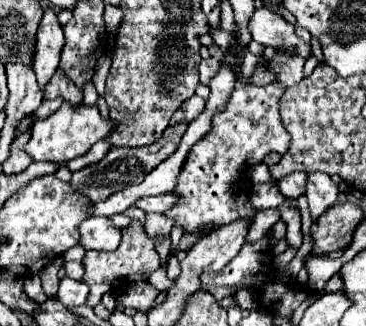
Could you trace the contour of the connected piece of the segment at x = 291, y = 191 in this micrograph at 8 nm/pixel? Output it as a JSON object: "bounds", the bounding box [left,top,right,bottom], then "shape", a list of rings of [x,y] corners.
{"bounds":[277,171,307,199],"shape":[[[293,171],[293,175],[285,175],[285,179],[281,179],[277,183],[279,191],[285,195],[285,197],[291,197],[291,199],[297,199],[299,195],[305,193],[305,181],[307,181],[307,175],[301,173],[301,171]]]}

